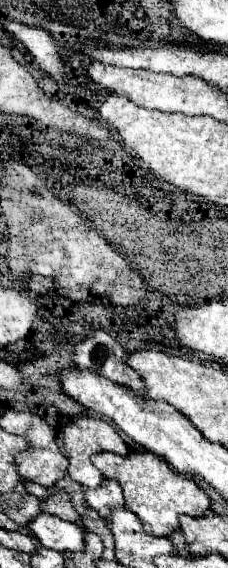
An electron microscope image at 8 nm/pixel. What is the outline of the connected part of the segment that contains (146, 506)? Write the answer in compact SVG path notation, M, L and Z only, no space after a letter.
M149 451L129 453L127 457L115 453L97 453L91 457L91 461L107 479L119 481L125 495L125 507L141 519L143 529L149 535L167 537L181 529L179 515L187 513L193 517L203 517L211 509L211 499L195 485L193 479L187 479L187 475L179 475L163 457L157 457Z

